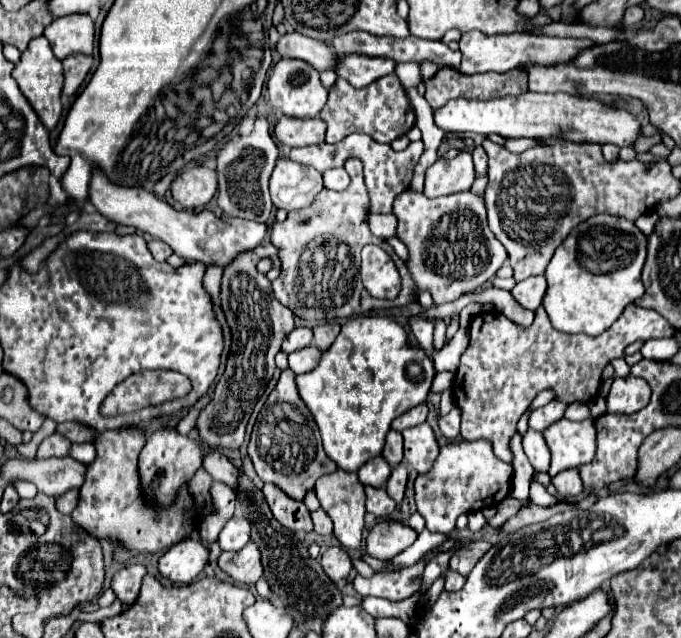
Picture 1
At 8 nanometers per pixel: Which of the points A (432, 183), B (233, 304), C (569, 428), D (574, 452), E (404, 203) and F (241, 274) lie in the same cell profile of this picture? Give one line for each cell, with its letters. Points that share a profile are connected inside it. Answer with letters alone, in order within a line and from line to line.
A
B F
C D
E

